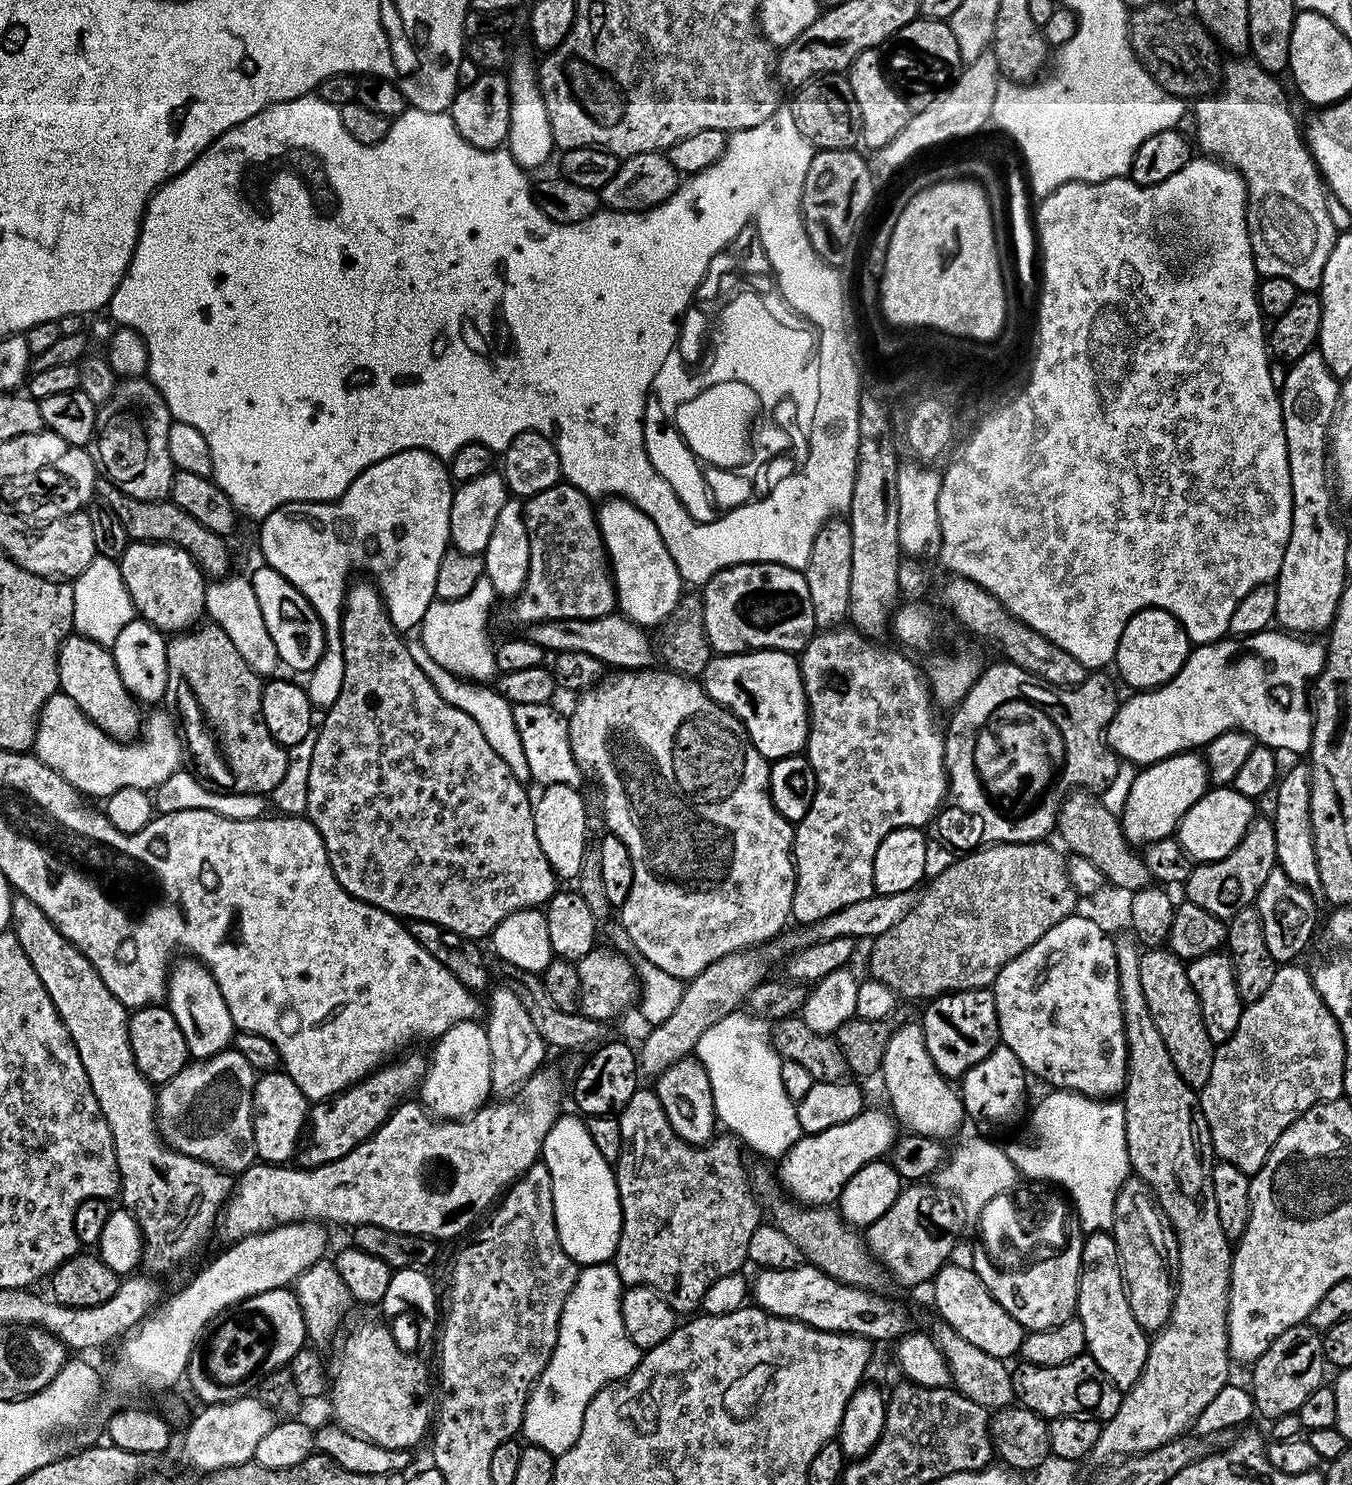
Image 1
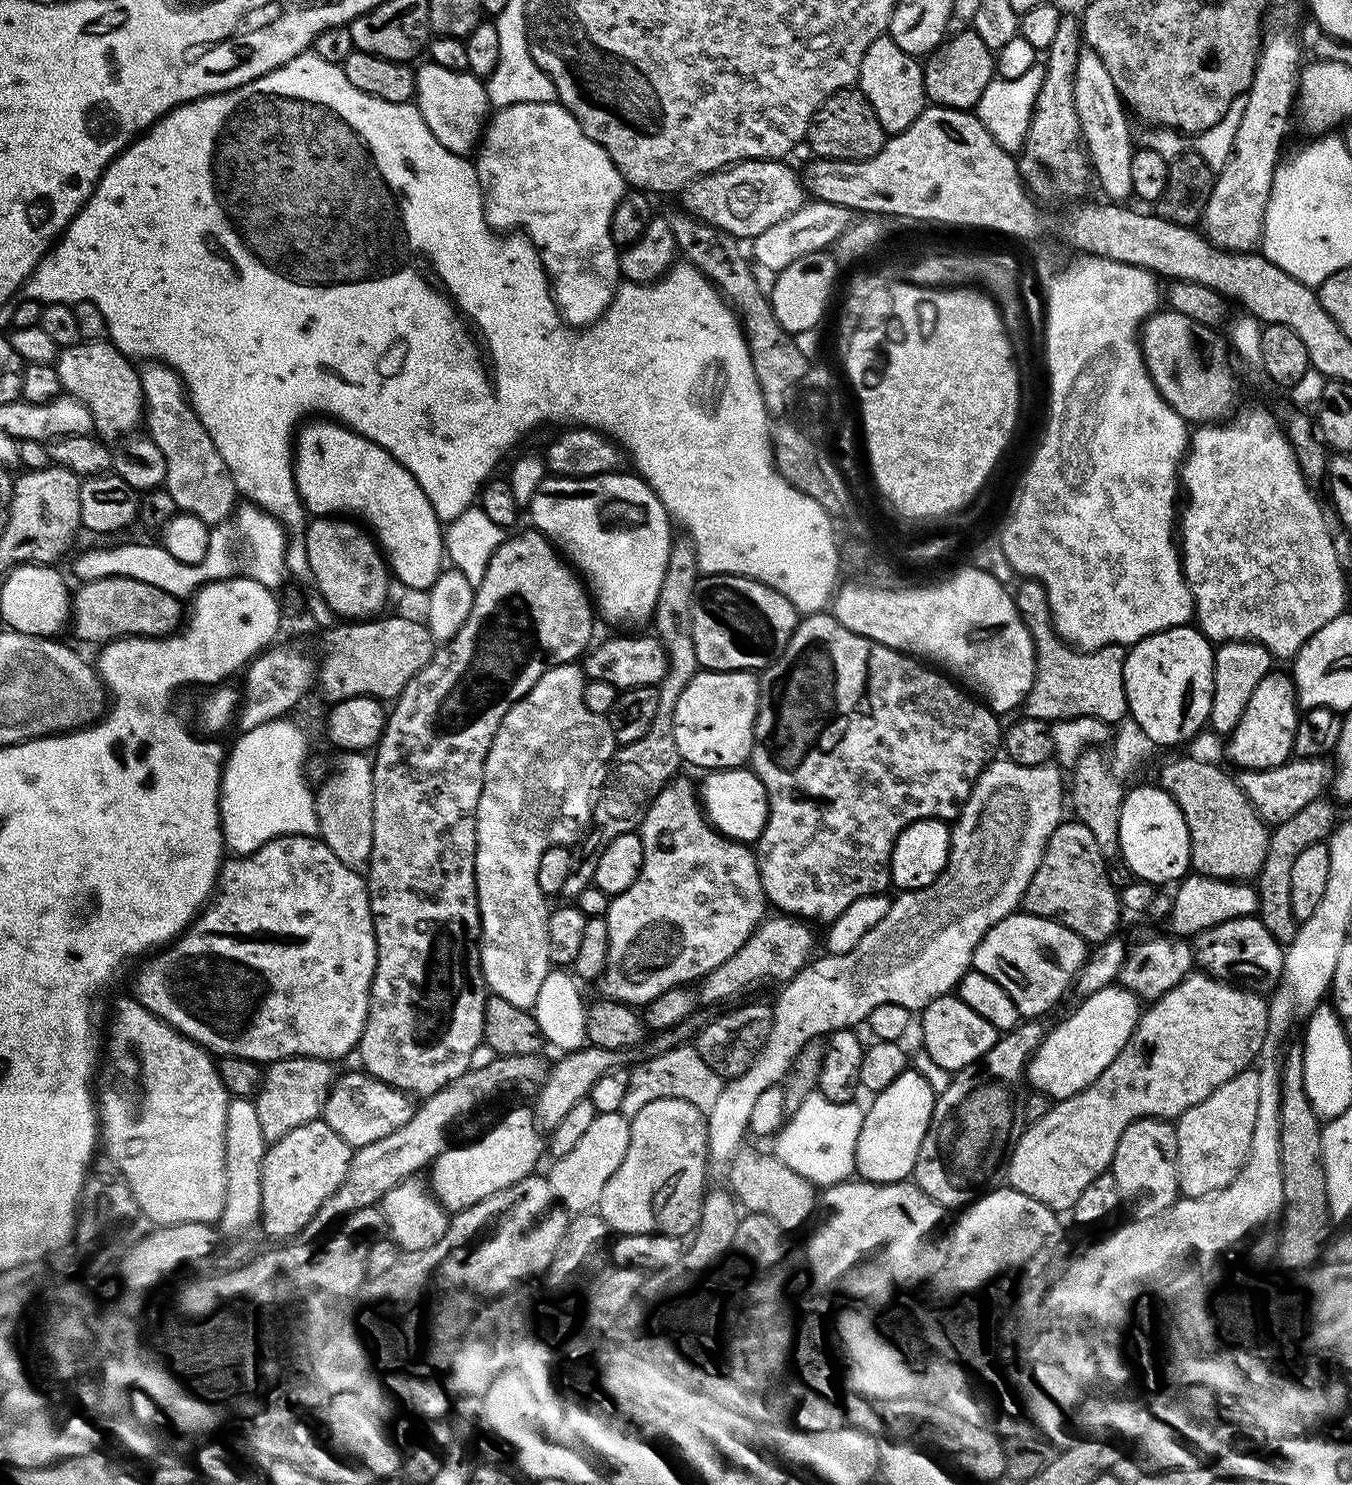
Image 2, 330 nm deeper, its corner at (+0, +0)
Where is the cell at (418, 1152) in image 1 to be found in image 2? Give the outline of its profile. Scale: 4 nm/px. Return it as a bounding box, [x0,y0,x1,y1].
[430,1108,546,1214]

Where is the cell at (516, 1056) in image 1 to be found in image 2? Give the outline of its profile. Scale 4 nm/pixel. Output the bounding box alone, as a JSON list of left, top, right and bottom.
[476,663,618,1010]

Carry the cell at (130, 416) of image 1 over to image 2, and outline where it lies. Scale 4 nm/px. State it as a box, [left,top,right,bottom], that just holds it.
[54,339,146,442]

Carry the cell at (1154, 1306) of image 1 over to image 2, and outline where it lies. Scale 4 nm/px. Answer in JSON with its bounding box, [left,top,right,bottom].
[1110,1117,1181,1218]

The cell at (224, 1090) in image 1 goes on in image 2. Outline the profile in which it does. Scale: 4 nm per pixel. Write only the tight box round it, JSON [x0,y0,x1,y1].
[254,1056,338,1141]

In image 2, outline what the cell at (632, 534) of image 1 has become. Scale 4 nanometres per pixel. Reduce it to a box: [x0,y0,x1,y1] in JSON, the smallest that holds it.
[530,470,674,624]

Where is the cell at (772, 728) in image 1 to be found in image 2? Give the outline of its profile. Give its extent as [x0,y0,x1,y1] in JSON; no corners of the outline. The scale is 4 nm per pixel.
[670,671,760,770]

